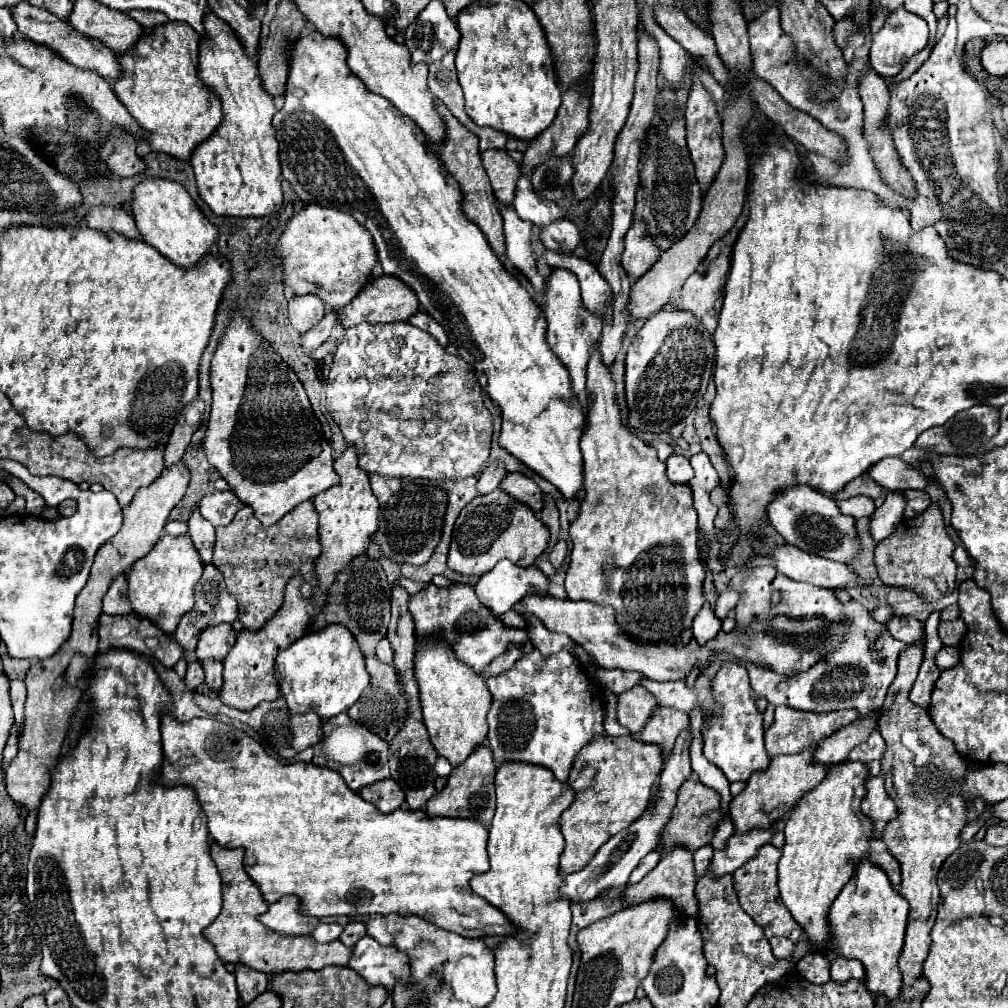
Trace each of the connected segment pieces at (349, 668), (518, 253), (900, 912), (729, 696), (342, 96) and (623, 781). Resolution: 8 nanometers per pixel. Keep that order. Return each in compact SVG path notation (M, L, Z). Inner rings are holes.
M329 625L297 639L291 647L277 655L273 675L279 681L281 695L285 697L293 715L313 711L321 719L331 719L347 711L369 685L365 657L359 651L351 631L347 631L343 625Z
M501 203L499 211L503 215L503 231L505 231L505 247L507 247L507 261L513 263L535 289L545 287L545 279L537 273L535 257L531 253L531 223L519 219L513 207L505 207Z
M869 857L857 863L851 883L843 887L841 895L831 905L827 915L831 929L827 951L849 959L859 959L865 967L865 987L869 993L873 993L873 997L883 995L891 1001L899 995L901 973L897 959L903 949L907 915L909 903L893 889L887 875L877 865L873 867Z
M723 661L717 675L713 677L711 693L713 699L717 701L717 713L703 711L705 715L703 755L711 763L715 763L729 781L747 781L753 773L765 771L771 763L771 757L767 755L763 743L763 715L755 705L747 669L737 663Z
M313 31L311 35L307 35L303 39L297 39L293 43L289 55L291 55L291 65L289 65L289 77L287 77L285 105L273 117L273 127L277 129L277 141L279 141L279 151L281 151L279 155L281 155L283 177L291 183L293 191L297 193L297 197L305 205L313 203L313 205L323 205L323 207L335 207L339 211L349 211L371 233L373 243L377 247L377 259L383 265L383 271L387 275L393 275L397 279L401 279L405 285L409 285L417 293L419 305L427 313L431 313L431 317L437 323L443 325L443 329L449 335L449 343L457 347L459 357L463 357L473 367L475 377L481 383L481 387L485 391L489 389L489 397L495 403L499 403L501 417L503 417L503 427L501 427L501 433L499 433L499 445L505 447L513 457L523 461L527 467L531 467L535 473L539 473L541 477L551 481L565 499L577 497L577 493L583 487L583 457L581 457L581 451L579 451L579 435L583 435L583 429L585 429L585 415L581 411L579 401L571 395L571 379L569 379L563 363L559 363L559 359L555 359L555 355L551 355L551 349L549 349L547 339L545 339L547 321L543 319L543 313L541 313L539 305L533 303L529 293L521 287L519 279L513 277L505 269L501 259L491 251L491 247L489 247L487 239L483 237L481 229L463 215L463 211L461 211L463 195L459 191L459 185L455 183L455 179L451 179L451 175L447 175L443 163L439 163L439 157L429 149L427 137L423 135L423 131L419 131L419 127L411 119L407 119L401 111L395 111L395 107L391 107L391 103L387 103L387 99L367 91L363 81L357 79L355 73L347 67L347 63L345 63L345 57L347 57L345 45L335 37L323 37L319 31Z
M597 735L597 739L591 739L591 743L579 751L567 779L567 785L575 791L575 799L559 819L565 837L565 849L559 859L561 875L583 869L609 837L629 827L645 813L659 777L661 761L663 753L659 747L633 737Z

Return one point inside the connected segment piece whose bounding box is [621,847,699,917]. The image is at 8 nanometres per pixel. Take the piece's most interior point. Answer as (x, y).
(674, 877)

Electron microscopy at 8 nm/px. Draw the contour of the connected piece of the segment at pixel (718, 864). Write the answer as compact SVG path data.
M775 829L731 835L729 841L727 841L727 849L715 851L715 857L713 857L713 863L711 863L711 869L707 871L707 875L717 877L717 875L733 873L743 863L747 863L747 859L751 859L763 843L767 843L771 839L773 831Z

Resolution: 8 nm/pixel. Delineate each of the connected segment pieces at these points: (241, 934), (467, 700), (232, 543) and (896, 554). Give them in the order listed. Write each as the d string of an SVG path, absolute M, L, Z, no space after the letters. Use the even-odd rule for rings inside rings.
M217 843L211 845L211 857L219 869L221 883L223 883L223 909L219 917L203 931L203 935L215 945L217 955L225 963L241 963L251 969L263 971L267 975L277 975L285 971L305 971L305 969L321 969L327 965L347 965L351 959L349 947L341 941L331 943L317 943L311 935L277 935L267 929L257 917L268 911L267 903L257 885L243 869L243 849L223 849Z
M425 639L423 643L417 643L415 677L421 691L423 721L433 747L453 767L461 765L479 745L483 745L489 731L485 717L491 707L491 693L487 691L483 677L471 671L465 663L457 661L447 643Z
M305 501L299 507L295 507L295 511L291 511L291 515L285 515L279 523L275 523L271 527L263 527L255 519L251 507L243 507L241 511L237 511L235 519L229 525L217 527L217 539L215 539L215 547L213 547L213 565L223 573L227 591L239 603L239 621L243 623L243 629L259 631L263 627L263 623L267 623L283 605L285 585L293 575L303 577L301 593L303 593L303 597L311 597L313 589L317 587L315 561L319 559L319 555L321 555L321 547L319 547L319 531L317 531L317 511L313 507L313 501Z
M931 505L915 519L905 519L899 527L875 547L875 567L879 579L889 587L903 587L915 591L925 601L937 601L955 589L955 543L945 531L941 509Z

